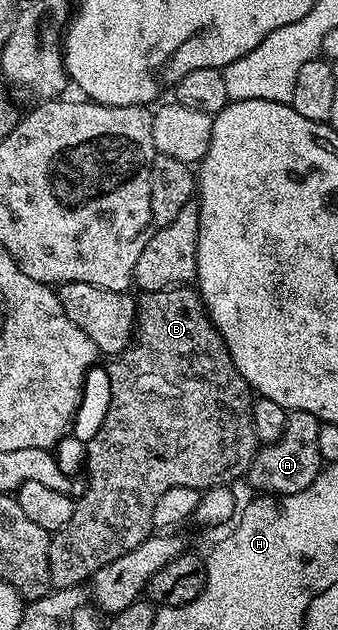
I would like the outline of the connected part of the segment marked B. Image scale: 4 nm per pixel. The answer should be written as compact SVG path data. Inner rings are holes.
M193 287L169 288L159 292L142 292L136 300L136 327L132 333L132 343L118 356L109 361L108 371L111 378L111 402L104 415L103 425L97 430L95 436L84 444L86 450L86 489L77 497L72 510L72 518L68 526L64 526L59 532L53 533L48 546L48 570L50 571L50 583L54 588L76 588L85 585L100 570L100 566L108 566L108 562L116 562L120 554L128 554L128 550L136 550L140 542L144 542L155 531L152 522L152 513L156 507L156 501L172 490L172 486L192 486L199 490L205 490L222 485L233 485L233 480L238 480L250 471L250 463L259 450L256 430L252 426L252 389L250 383L236 370L232 358L228 354L228 346L224 338L214 328L210 321L210 314L202 305L202 297Z

